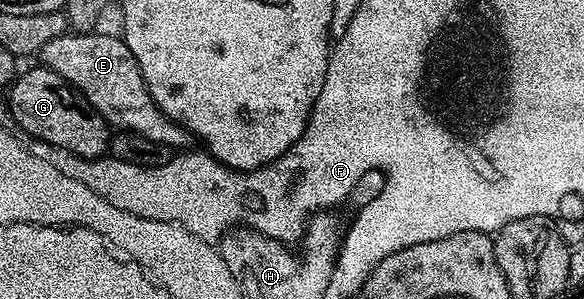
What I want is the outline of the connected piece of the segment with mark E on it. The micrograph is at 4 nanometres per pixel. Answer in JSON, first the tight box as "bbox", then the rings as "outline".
{"bbox":[39,33,191,149],"outline":[[[66,33],[55,37],[55,41],[47,41],[39,53],[39,59],[46,67],[50,67],[59,77],[63,77],[76,89],[85,100],[95,108],[97,112],[105,118],[105,122],[110,128],[122,131],[134,131],[143,137],[147,137],[156,143],[162,143],[174,149],[181,149],[186,146],[185,142],[190,142],[191,136],[185,128],[172,123],[165,114],[157,108],[155,101],[151,97],[147,85],[141,76],[139,65],[127,49],[124,38],[113,35],[97,35],[98,33]]]}

